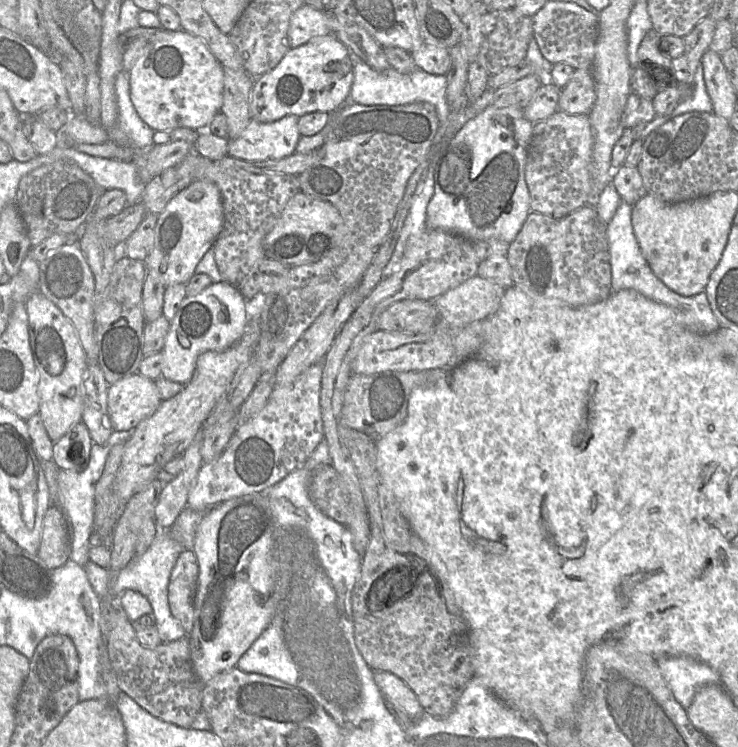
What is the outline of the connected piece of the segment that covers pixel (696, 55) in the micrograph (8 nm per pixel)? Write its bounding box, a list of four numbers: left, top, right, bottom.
[684,15,717,74]

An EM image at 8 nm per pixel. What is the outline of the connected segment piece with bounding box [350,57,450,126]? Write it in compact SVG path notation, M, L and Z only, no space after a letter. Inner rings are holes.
M354 57L354 79L350 91L350 99L363 105L404 105L414 102L428 102L437 112L439 126L444 124L450 115L446 100L447 76L429 74L421 68L403 74L393 67L378 71L370 67L359 57Z

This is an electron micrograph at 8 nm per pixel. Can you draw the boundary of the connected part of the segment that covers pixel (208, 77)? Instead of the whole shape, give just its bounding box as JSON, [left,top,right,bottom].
[130,28,223,131]

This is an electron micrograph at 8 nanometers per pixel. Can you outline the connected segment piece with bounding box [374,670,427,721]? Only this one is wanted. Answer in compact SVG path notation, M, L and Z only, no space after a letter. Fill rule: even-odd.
M374 670L374 680L385 699L404 710L413 721L417 721L424 714L427 714L424 713L415 693L396 675L386 671Z

